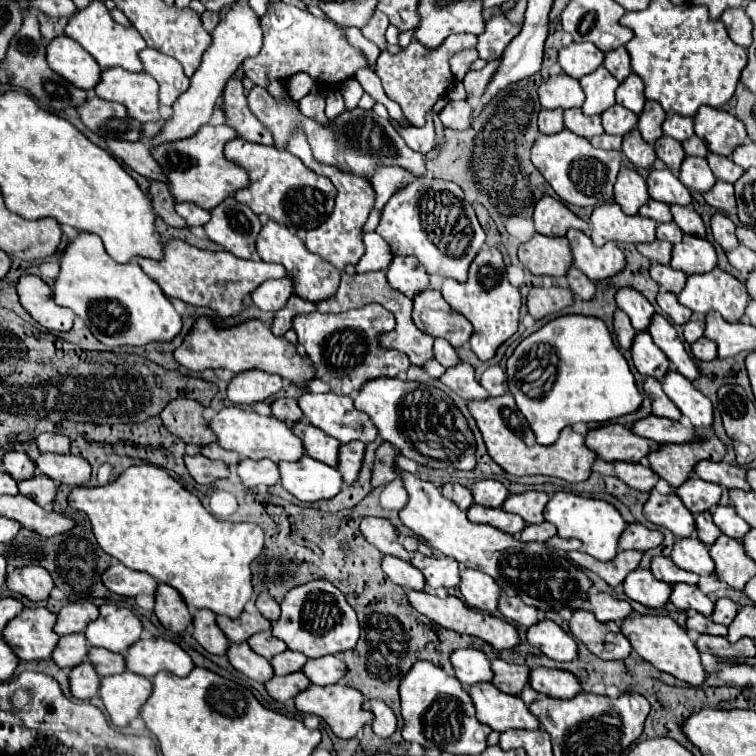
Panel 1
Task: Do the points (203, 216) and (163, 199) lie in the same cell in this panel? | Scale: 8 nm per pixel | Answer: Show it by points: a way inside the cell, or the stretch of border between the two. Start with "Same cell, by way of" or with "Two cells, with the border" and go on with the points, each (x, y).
Two cells, with the border (178, 203), (175, 206), (175, 210), (177, 211), (177, 214), (181, 216), (181, 218), (184, 218), (184, 221), (188, 224), (188, 226)

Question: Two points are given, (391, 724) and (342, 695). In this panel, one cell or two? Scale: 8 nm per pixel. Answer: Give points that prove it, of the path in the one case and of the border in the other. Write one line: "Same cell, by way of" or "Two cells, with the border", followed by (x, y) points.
Two cells, with the border (366, 699), (363, 702), (362, 707), (366, 711), (370, 711), (370, 713), (374, 714), (374, 720), (371, 724)

